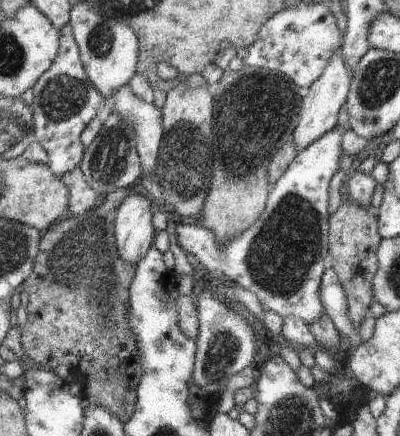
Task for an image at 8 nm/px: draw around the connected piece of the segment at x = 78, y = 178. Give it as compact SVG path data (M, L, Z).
M76 167L68 173L60 176L59 179L68 187L70 191L70 201L68 201L68 212L73 217L83 215L100 203L100 196L84 178L84 173Z

